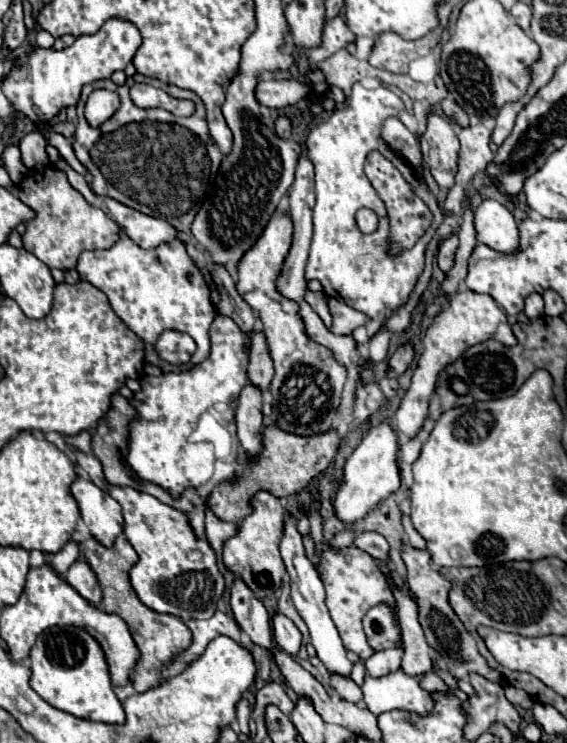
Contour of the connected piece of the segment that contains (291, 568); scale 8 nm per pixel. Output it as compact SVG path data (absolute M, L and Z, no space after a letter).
M288 513L286 519L284 519L284 537L280 541L280 555L284 559L284 565L288 569L288 575L290 575L290 585L292 585L292 601L300 613L300 617L304 619L304 623L308 625L310 629L310 637L312 637L312 645L318 653L318 659L324 663L324 667L330 671L330 673L340 673L340 675L350 675L352 671L352 663L350 659L346 657L346 649L340 641L340 635L336 631L336 625L330 617L330 611L326 609L326 591L324 591L324 585L322 585L322 579L316 571L316 565L306 557L306 549L302 545L302 535L298 533L296 529L298 525L298 519Z

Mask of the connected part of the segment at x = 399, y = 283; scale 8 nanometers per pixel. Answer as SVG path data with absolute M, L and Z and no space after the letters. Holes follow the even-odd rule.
M362 83L352 87L352 95L346 101L344 109L336 109L332 117L314 127L306 139L308 157L316 169L316 205L314 205L314 237L310 247L310 257L306 265L306 279L318 279L326 293L336 291L346 305L352 309L366 313L372 321L384 321L392 315L402 303L406 303L410 291L416 285L418 275L424 269L424 251L428 241L434 235L434 227L430 227L420 241L410 251L402 251L396 257L386 253L386 235L388 235L388 215L384 203L376 195L370 185L364 163L370 151L382 153L388 161L392 161L404 179L416 187L420 199L434 199L434 225L442 223L442 211L436 205L436 197L422 177L414 173L380 137L380 129L384 119L398 115L404 107L402 99L394 95L388 87L380 85L376 89L366 89ZM368 207L374 209L380 223L378 231L364 235L356 225L356 211Z

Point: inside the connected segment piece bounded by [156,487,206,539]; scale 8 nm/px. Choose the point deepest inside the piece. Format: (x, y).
(190, 503)

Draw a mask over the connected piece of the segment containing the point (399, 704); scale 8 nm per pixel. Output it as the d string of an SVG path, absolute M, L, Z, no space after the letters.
M402 669L380 679L372 679L370 675L366 675L362 691L366 707L374 715L392 709L406 709L418 715L426 715L432 709L430 693L420 687L418 677L406 675Z

